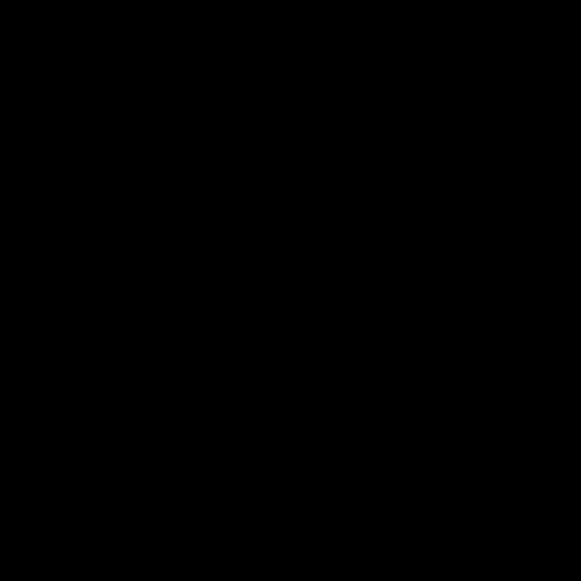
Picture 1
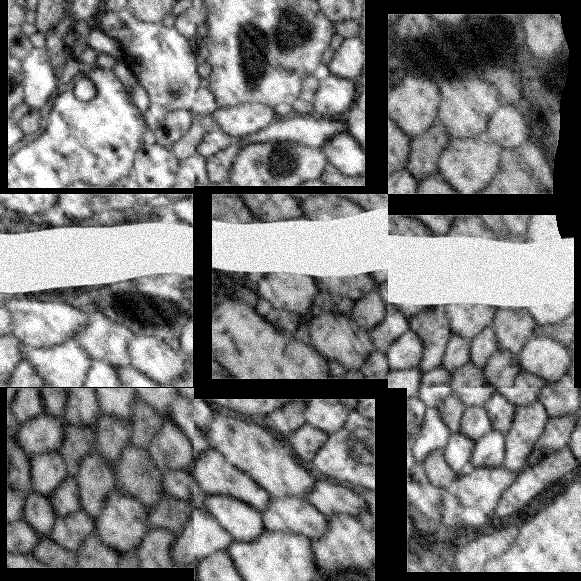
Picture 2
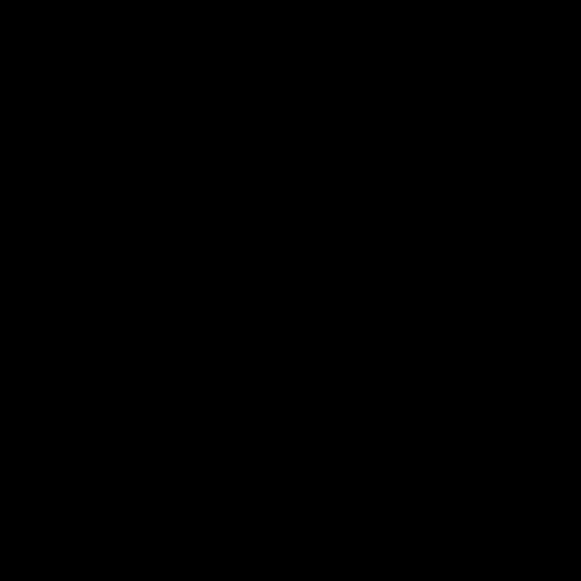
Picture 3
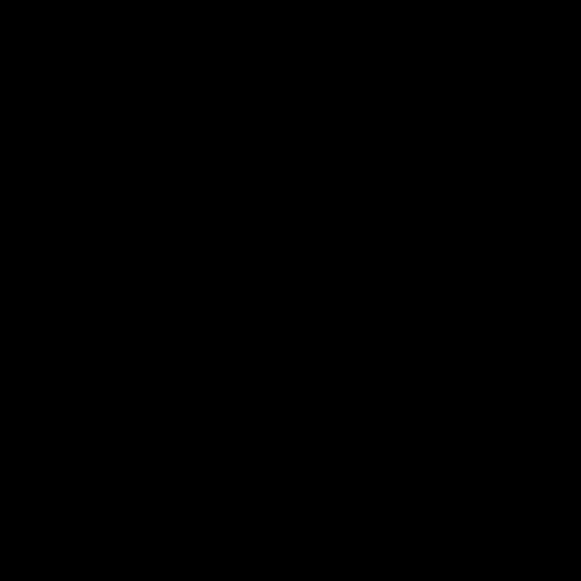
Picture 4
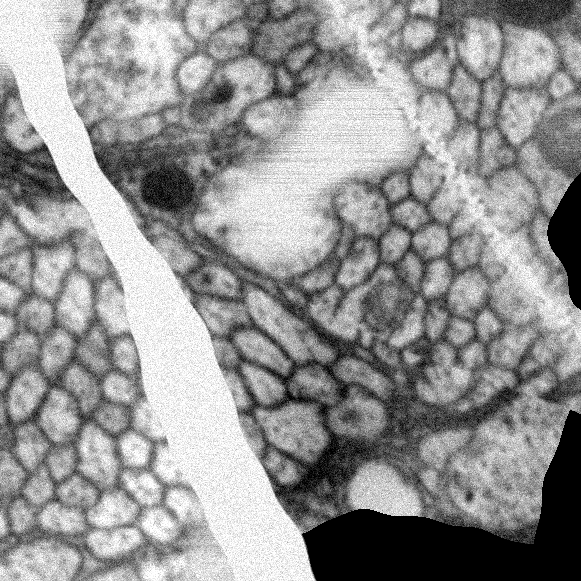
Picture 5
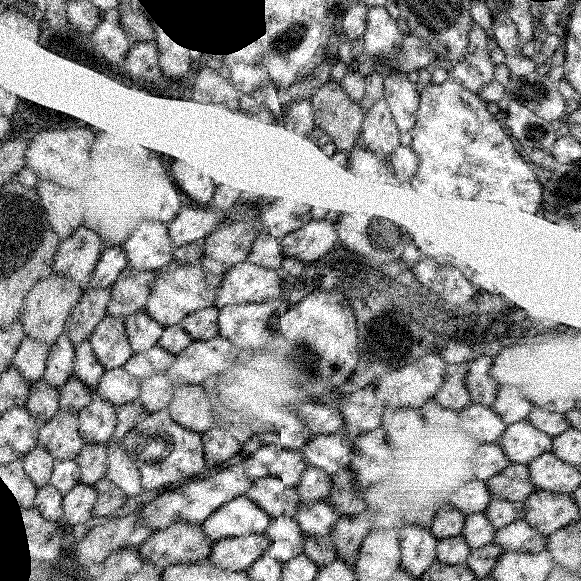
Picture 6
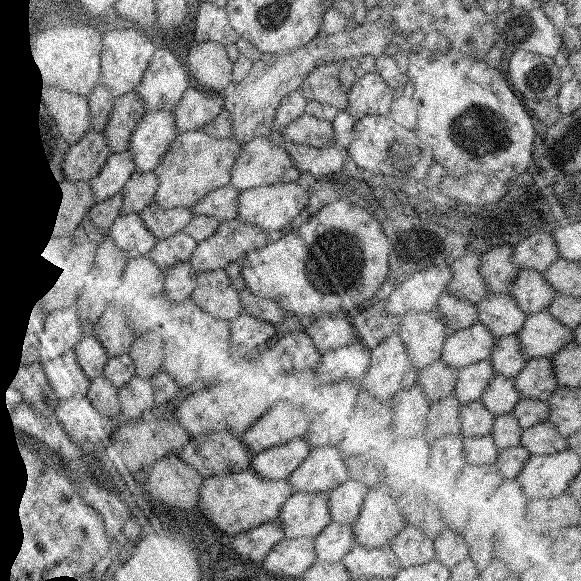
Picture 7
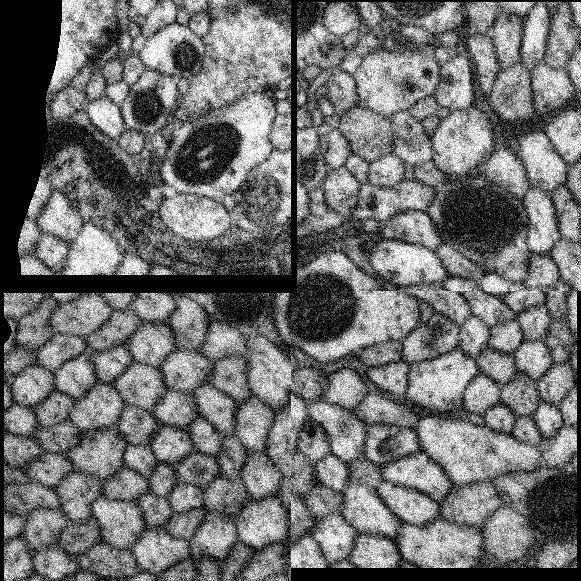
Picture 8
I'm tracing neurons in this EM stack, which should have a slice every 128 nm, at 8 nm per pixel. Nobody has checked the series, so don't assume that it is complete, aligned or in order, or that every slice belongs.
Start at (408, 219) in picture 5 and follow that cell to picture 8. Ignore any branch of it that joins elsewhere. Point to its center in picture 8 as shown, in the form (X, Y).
(487, 309)

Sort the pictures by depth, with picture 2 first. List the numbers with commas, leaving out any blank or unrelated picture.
2, 5, 6, 7, 8

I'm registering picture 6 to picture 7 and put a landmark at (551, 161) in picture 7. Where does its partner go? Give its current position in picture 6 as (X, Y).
(549, 204)

